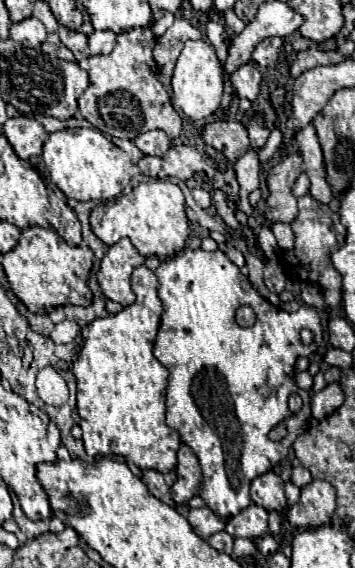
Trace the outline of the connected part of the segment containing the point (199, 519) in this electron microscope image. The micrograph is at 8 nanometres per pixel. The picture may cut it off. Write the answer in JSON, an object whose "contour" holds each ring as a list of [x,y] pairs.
{"contour":[[[190,508],[188,510],[188,522],[192,524],[194,532],[200,536],[200,538],[208,538],[220,530],[226,528],[226,518],[218,516],[216,512],[212,512],[210,508]]]}

